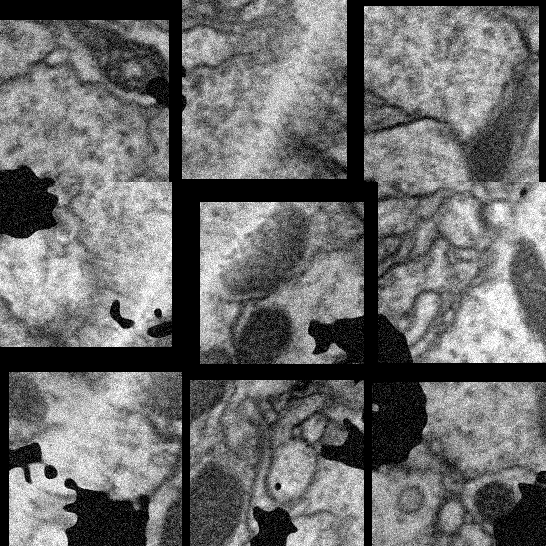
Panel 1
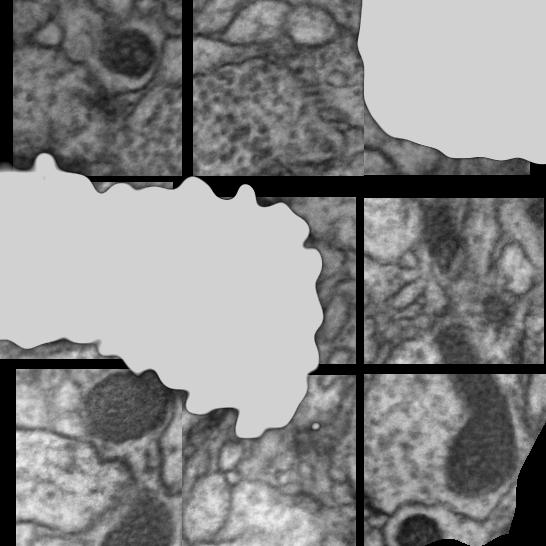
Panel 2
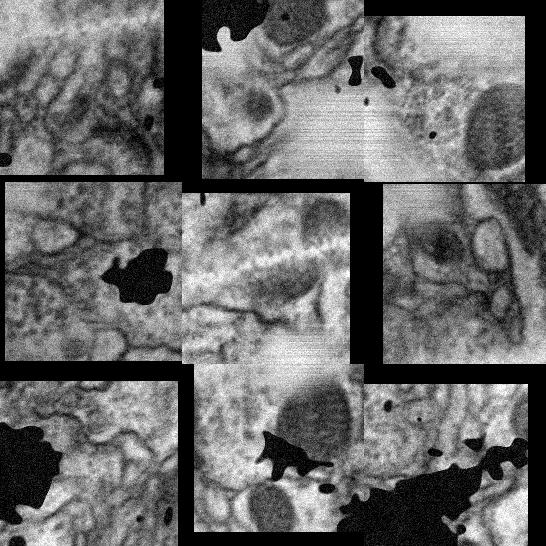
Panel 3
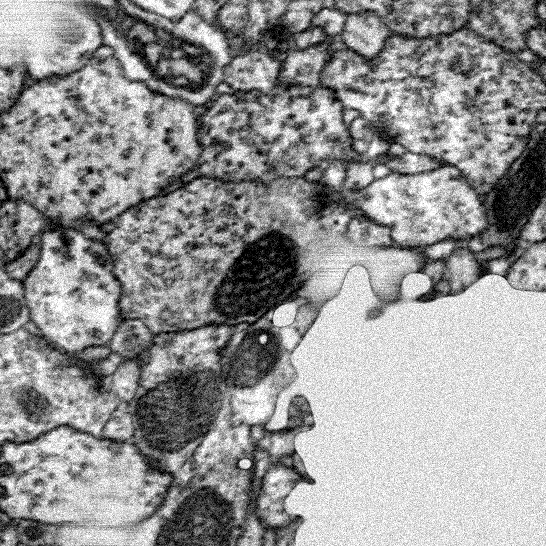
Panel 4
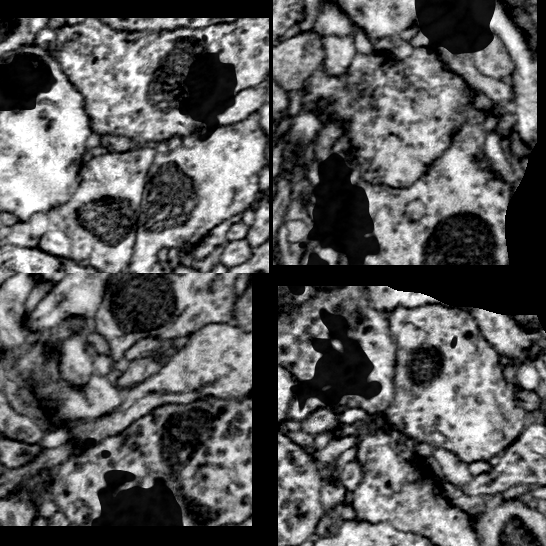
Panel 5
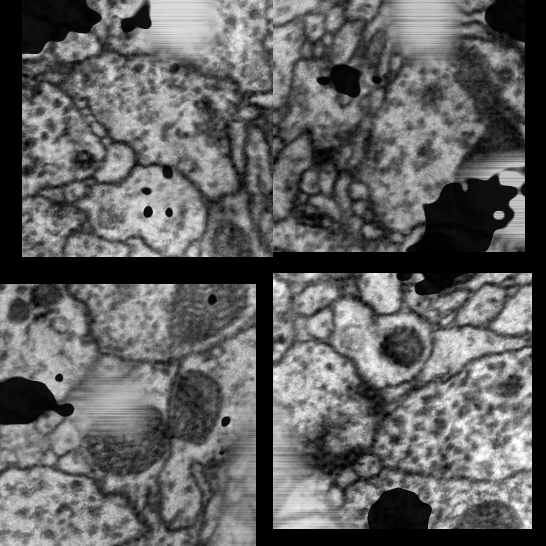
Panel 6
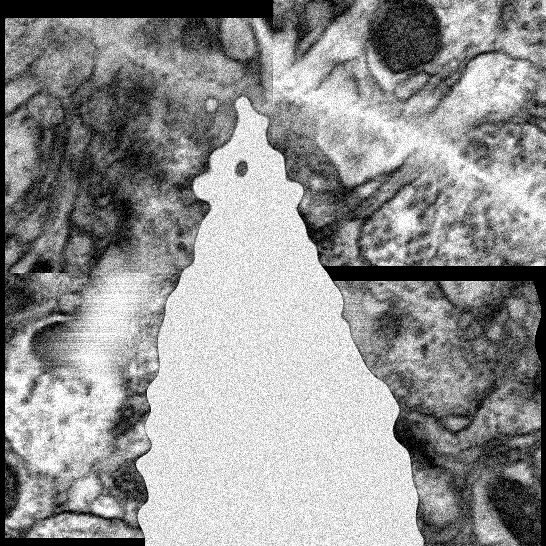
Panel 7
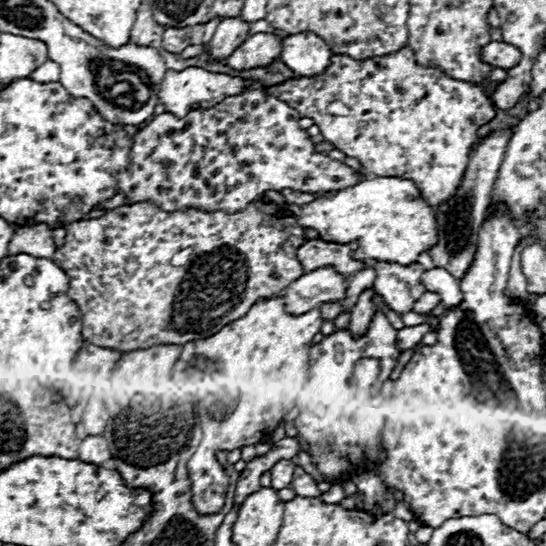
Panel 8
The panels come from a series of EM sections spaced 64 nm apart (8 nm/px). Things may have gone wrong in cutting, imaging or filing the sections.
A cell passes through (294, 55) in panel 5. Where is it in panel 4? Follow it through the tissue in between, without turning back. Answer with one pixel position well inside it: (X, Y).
(362, 233)

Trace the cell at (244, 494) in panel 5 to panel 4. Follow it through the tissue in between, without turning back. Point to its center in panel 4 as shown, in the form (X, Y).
(254, 136)

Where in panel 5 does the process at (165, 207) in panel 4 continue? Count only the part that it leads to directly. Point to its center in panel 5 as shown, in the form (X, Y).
(149, 87)

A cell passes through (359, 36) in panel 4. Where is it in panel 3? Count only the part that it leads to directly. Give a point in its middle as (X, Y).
(51, 237)

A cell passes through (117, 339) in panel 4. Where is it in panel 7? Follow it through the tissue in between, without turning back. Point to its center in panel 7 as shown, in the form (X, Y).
(142, 403)

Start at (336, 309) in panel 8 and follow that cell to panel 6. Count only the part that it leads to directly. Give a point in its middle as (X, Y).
(314, 24)

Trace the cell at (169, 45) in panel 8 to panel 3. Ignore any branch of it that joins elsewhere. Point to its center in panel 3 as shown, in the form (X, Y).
(293, 61)

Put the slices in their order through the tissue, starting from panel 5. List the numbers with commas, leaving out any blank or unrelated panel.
5, 7, 3, 6, 2, 8, 1, 4

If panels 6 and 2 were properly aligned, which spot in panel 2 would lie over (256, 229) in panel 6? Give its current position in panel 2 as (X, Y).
(477, 240)

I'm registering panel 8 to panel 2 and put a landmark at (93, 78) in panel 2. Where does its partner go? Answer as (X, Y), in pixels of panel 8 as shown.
(93, 113)

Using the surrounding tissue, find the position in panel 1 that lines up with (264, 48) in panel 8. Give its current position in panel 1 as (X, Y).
(272, 6)

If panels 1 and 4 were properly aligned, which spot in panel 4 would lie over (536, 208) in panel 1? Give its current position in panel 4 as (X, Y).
(534, 267)

